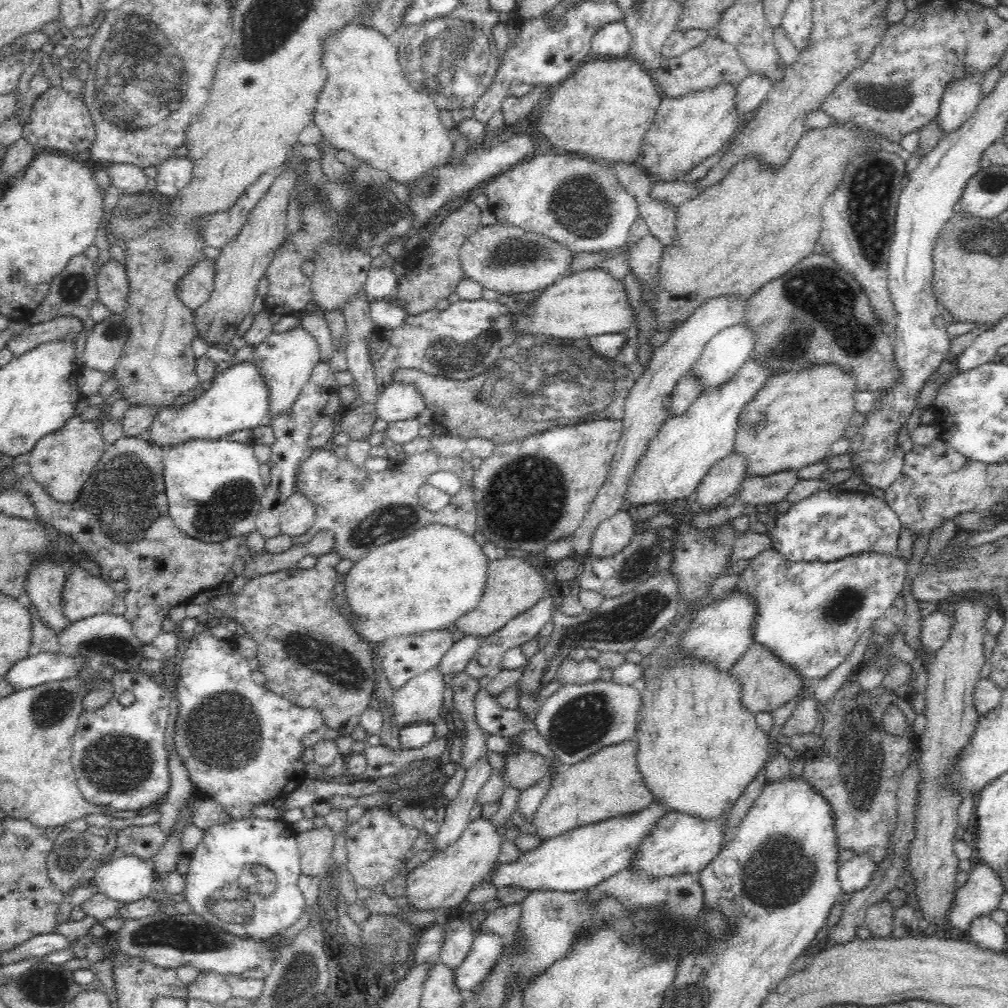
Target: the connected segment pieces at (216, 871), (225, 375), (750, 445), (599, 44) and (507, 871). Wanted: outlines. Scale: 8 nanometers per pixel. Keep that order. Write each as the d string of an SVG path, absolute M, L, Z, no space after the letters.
M254 816L230 819L204 830L202 842L190 855L190 868L183 875L186 888L182 896L190 904L192 913L216 926L216 929L260 941L293 926L306 912L306 902L298 886L302 872L296 835L292 824L282 818L262 819Z
M251 360L230 365L214 378L215 381L208 383L205 392L191 404L160 408L148 430L151 444L169 449L188 440L214 442L228 438L232 432L253 430L267 422L270 392L260 370Z
M812 365L802 372L773 375L743 409L737 424L734 451L746 459L746 474L768 476L780 471L797 471L830 456L830 448L851 425L855 414L856 380L836 365Z
M612 22L594 34L588 59L618 58L630 50L632 36L623 22Z
M654 799L638 812L587 824L564 834L546 839L538 848L522 854L516 862L498 863L490 882L500 886L526 888L528 892L586 892L631 866L650 830L666 814L664 805Z

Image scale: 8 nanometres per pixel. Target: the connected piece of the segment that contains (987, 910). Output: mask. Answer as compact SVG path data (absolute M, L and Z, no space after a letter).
M975 861L968 881L955 892L955 906L949 918L951 927L968 931L978 916L989 916L1000 909L1004 890L999 874L989 864Z

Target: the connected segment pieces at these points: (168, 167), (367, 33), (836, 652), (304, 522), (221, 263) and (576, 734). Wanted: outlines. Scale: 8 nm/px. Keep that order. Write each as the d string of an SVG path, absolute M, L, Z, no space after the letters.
M172 156L164 161L158 164L155 192L166 198L178 194L192 182L194 164L190 157Z
M351 23L339 29L336 33L329 35L324 42L322 42L322 67L328 76L326 84L322 88L320 96L318 96L316 110L314 112L313 121L321 130L321 134L326 138L331 146L336 149L342 149L351 152L354 156L362 161L362 163L380 171L386 172L388 178L400 182L400 184L408 185L414 180L420 180L422 176L432 171L435 167L444 167L449 164L449 160L453 155L453 139L448 136L449 130L442 125L442 121L438 116L438 107L430 96L420 94L412 85L406 80L403 73L403 65L399 63L399 47L395 39L388 38L374 28L367 28L358 23Z
M771 547L751 558L745 570L738 574L735 590L750 595L756 603L752 622L755 643L762 644L776 654L782 663L796 669L805 682L818 682L848 658L866 628L871 627L876 619L892 607L896 597L901 597L906 562L896 553L888 555L876 551L843 556L834 562L790 562Z
M295 492L286 500L278 522L282 533L295 537L304 534L314 524L315 517L312 502Z
M286 163L282 165L270 188L258 204L251 208L238 234L221 248L215 262L213 291L210 298L194 311L198 336L208 344L221 346L223 343L230 343L236 336L240 322L250 314L257 296L258 281L264 276L266 267L272 262L275 252L285 239L286 210L296 177L293 170L287 170Z
M596 679L581 685L563 684L544 699L534 721L540 736L544 736L555 758L565 767L587 759L605 746L634 738L640 708L641 691L635 684Z

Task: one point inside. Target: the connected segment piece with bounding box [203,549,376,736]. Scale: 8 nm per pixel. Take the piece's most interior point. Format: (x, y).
(309, 655)

